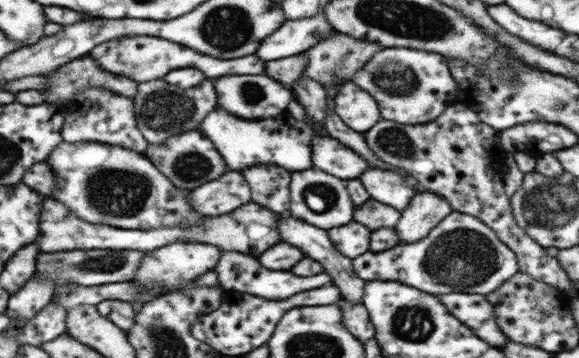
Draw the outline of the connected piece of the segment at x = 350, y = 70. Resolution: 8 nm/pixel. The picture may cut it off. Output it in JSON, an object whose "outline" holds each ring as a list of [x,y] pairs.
{"outline":[[[333,32],[324,36],[319,44],[301,53],[307,58],[309,66],[303,72],[303,78],[313,78],[322,82],[323,78],[329,79],[331,75],[339,75],[351,81],[355,72],[359,71],[375,54],[383,50],[382,44],[355,40],[350,36]]]}

